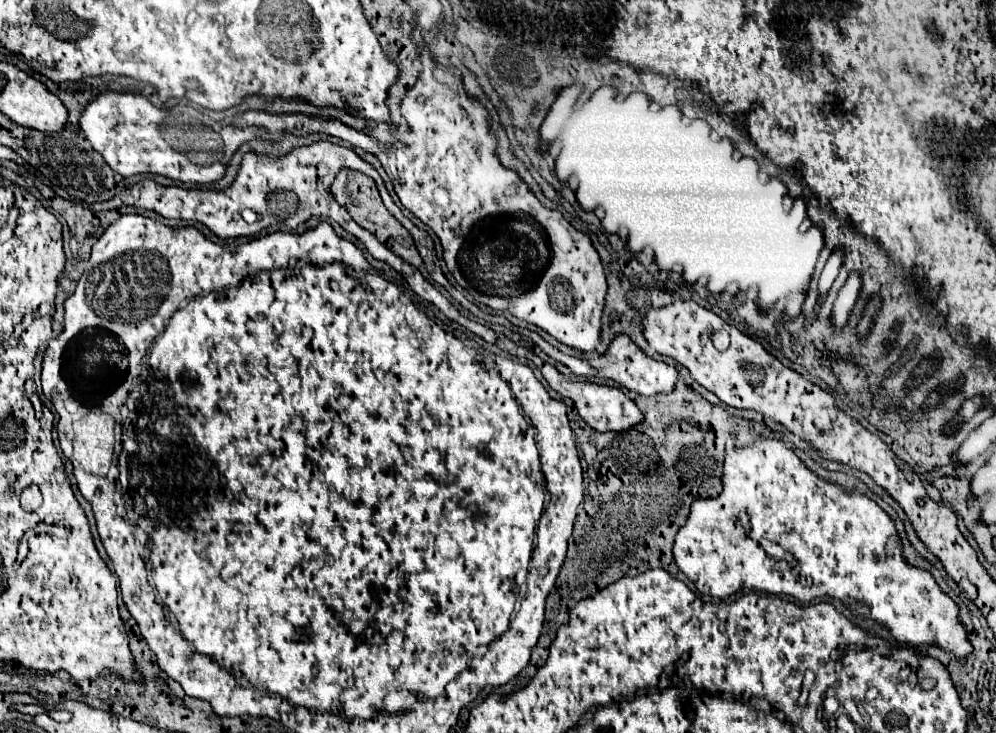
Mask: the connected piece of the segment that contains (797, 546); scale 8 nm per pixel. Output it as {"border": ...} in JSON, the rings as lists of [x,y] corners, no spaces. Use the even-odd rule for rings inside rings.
{"border":[[[758,439],[752,447],[728,451],[728,459],[724,461],[724,491],[716,499],[696,499],[692,515],[676,533],[672,551],[680,571],[692,579],[696,589],[704,595],[726,599],[744,589],[788,595],[798,601],[812,601],[818,593],[832,595],[842,599],[852,611],[884,623],[900,643],[914,647],[936,643],[942,649],[954,651],[958,657],[966,657],[972,645],[958,621],[958,607],[940,591],[928,571],[916,569],[902,559],[900,543],[894,547],[890,541],[894,533],[894,521],[874,501],[858,491],[846,493],[836,483],[820,481],[782,441]],[[760,539],[770,539],[792,553],[798,567],[794,569],[784,563],[784,559],[776,561],[766,553],[760,557]]]}

